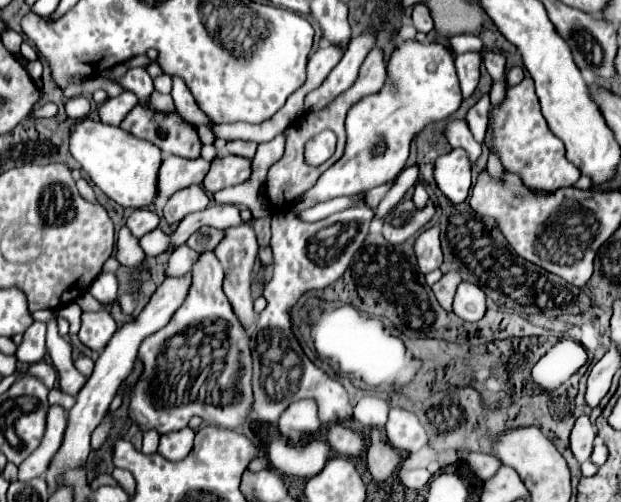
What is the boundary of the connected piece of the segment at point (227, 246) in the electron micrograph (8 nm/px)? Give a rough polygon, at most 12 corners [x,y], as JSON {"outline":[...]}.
{"outline":[[249,222],[225,228],[213,250],[223,290],[243,324],[255,322],[251,272],[257,238]]}

